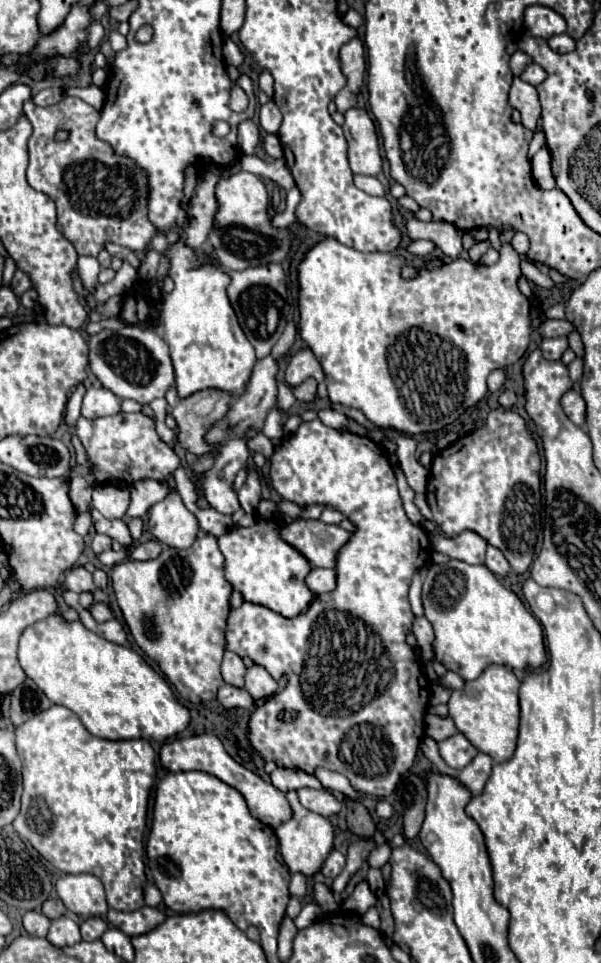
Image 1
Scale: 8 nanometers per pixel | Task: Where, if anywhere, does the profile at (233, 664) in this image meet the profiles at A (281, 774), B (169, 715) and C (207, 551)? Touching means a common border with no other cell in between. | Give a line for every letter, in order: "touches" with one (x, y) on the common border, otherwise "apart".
A: apart
B: apart
C: touches (220, 670)

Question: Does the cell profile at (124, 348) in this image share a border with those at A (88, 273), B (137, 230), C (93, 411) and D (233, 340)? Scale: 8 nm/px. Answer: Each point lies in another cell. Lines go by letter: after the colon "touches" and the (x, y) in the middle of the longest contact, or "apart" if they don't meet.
A: apart
B: apart
C: touches (108, 389)
D: touches (169, 356)

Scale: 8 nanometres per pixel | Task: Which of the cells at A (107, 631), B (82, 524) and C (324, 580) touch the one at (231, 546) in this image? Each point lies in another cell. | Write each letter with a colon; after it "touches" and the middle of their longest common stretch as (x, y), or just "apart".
A: apart
B: apart
C: touches (306, 583)

